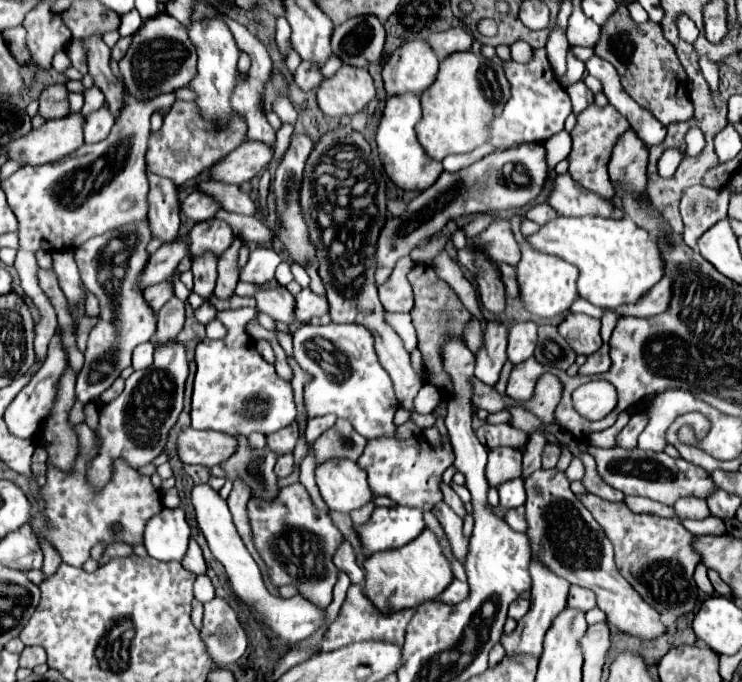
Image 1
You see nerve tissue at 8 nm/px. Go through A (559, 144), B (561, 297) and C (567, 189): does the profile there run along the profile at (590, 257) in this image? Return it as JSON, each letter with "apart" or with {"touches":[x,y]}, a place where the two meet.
{"A":"apart","B":{"touches":[561,258]},"C":{"touches":[591,215]}}

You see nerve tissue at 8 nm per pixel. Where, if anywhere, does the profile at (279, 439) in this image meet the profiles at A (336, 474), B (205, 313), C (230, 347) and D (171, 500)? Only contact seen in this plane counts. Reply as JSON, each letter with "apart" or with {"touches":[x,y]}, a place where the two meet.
{"A":"apart","B":"apart","C":{"touches":[280,428]},"D":"apart"}

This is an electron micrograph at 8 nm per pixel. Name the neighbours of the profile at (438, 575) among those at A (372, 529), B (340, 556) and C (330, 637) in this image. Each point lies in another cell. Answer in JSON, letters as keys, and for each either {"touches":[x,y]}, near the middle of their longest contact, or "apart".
{"A":{"touches":[398,546]},"B":{"touches":[364,575]},"C":{"touches":[378,606]}}

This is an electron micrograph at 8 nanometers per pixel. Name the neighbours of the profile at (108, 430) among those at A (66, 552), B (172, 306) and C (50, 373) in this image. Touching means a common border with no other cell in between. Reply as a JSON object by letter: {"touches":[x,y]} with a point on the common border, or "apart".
{"A":{"touches":[112,465]},"B":{"touches":[165,341]},"C":"apart"}

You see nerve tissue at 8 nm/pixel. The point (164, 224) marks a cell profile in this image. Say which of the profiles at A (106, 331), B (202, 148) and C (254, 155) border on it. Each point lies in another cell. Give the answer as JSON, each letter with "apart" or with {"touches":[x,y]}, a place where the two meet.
{"A":{"touches":[148,229]},"B":{"touches":[163,177]},"C":"apart"}

